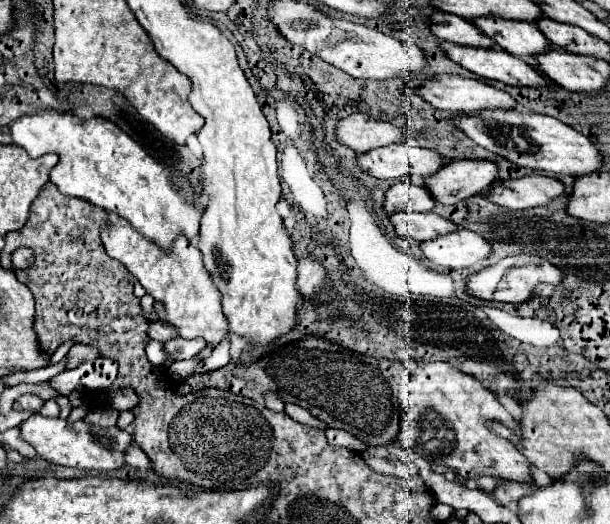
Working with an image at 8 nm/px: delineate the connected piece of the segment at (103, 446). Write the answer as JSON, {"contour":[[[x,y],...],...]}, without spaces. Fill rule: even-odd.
{"contour":[[[33,414],[27,422],[21,424],[21,438],[27,440],[37,450],[37,454],[51,464],[75,466],[75,468],[99,470],[99,472],[111,472],[123,468],[125,452],[133,444],[133,436],[117,426],[101,428],[87,424],[85,420],[77,420],[75,424],[71,424],[63,418],[45,418],[41,414]],[[101,432],[103,432],[103,440],[101,440]]]}

